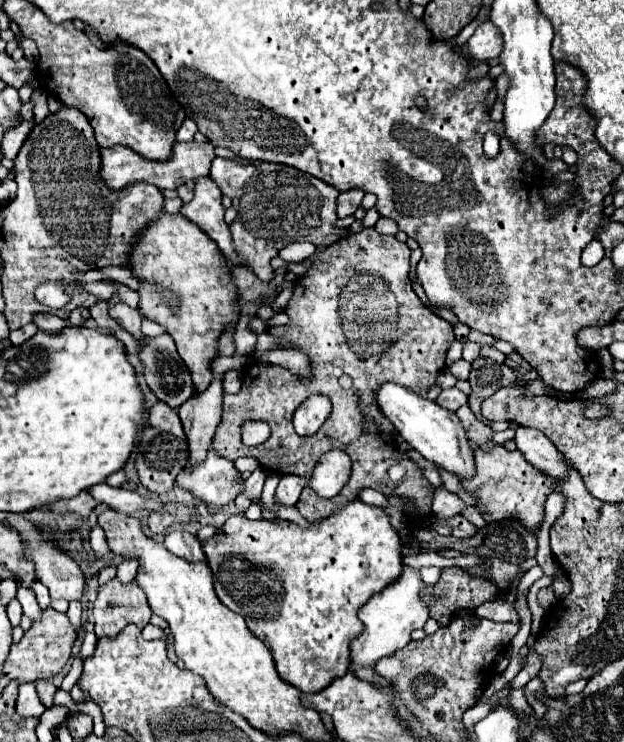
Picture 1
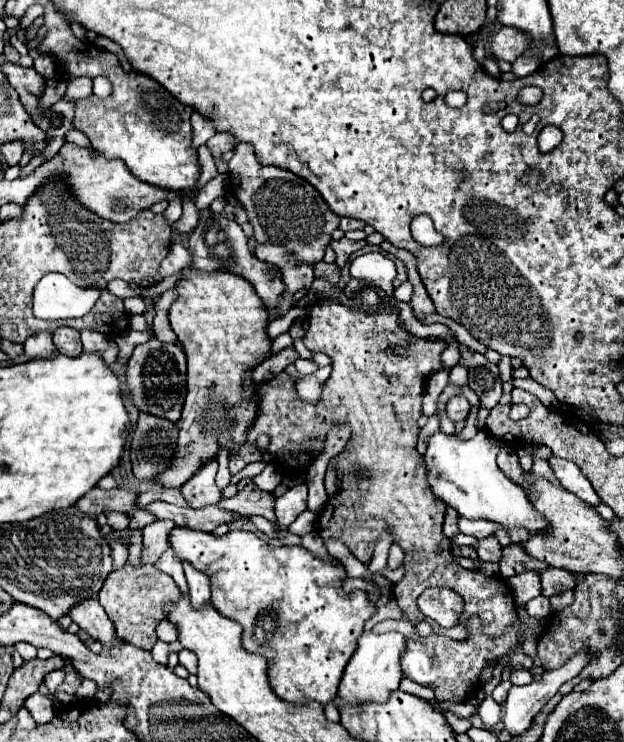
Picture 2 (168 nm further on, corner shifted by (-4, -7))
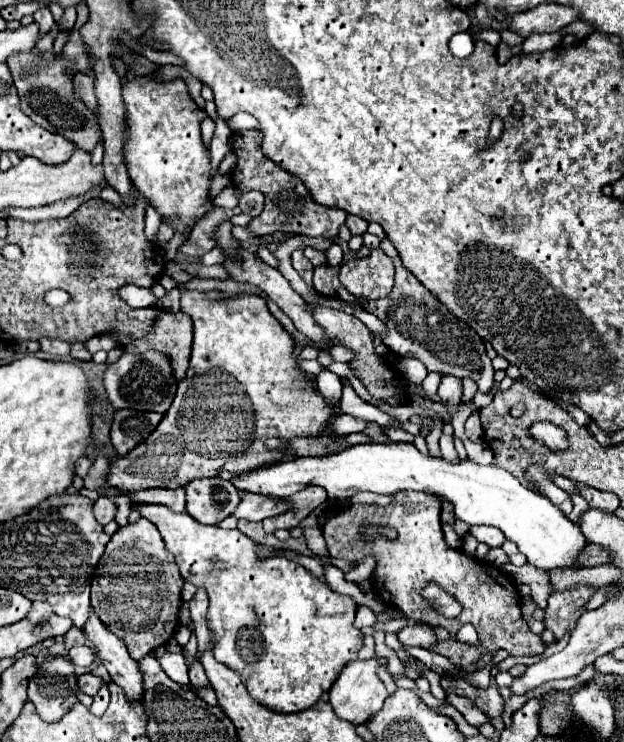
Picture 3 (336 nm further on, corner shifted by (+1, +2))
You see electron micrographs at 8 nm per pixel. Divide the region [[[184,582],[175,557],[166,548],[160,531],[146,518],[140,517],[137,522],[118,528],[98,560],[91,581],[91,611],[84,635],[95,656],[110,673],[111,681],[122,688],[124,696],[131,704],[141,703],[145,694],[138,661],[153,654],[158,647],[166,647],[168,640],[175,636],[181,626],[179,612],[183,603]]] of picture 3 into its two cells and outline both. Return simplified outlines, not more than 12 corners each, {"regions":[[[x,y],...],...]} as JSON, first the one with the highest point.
{"regions":[[[140,517],[110,537],[91,611],[142,660],[180,628],[184,578]],[[90,611],[84,635],[128,702],[145,694],[138,661]]]}

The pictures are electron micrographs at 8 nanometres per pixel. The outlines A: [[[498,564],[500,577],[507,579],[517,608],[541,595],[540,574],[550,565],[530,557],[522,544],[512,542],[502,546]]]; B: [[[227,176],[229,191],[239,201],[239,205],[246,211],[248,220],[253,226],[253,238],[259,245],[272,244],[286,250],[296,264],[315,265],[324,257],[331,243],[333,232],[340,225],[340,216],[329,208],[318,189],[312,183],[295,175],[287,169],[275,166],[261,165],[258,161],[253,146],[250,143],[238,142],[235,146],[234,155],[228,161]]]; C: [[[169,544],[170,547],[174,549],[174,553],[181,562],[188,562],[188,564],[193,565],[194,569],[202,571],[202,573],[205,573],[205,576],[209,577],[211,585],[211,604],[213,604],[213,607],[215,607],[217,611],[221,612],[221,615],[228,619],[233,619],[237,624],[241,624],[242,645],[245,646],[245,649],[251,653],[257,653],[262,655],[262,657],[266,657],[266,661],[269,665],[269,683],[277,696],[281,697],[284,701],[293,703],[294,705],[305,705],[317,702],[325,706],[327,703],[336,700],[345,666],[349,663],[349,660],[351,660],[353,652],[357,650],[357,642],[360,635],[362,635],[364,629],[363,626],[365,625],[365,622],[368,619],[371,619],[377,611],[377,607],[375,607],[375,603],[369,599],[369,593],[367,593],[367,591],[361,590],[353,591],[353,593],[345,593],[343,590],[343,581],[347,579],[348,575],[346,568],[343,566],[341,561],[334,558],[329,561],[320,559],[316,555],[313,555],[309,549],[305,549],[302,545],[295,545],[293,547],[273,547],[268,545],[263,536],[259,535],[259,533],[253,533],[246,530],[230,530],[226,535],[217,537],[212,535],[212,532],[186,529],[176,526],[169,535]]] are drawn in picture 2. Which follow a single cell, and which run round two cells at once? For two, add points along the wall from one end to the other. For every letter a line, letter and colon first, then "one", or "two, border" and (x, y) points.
A: two, border (540, 573), (526, 570), (511, 575), (507, 579)
B: one
C: one

